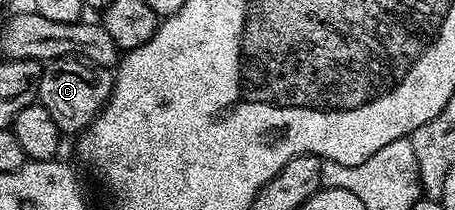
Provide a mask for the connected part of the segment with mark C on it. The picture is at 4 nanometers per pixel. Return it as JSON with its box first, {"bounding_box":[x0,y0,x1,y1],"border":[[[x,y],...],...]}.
{"bounding_box":[37,58,114,136],"border":[[[55,58],[42,67],[37,101],[41,102],[44,108],[48,108],[48,112],[52,112],[52,120],[56,120],[63,135],[77,136],[105,108],[112,91],[114,74],[107,67],[84,62],[81,58]]]}

